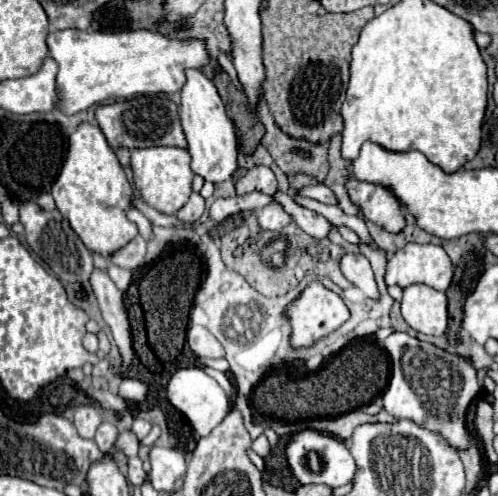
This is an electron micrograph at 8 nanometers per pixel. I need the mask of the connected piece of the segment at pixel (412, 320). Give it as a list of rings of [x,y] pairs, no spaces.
[[[412,284],[404,288],[404,298],[400,302],[402,318],[416,332],[442,336],[446,332],[446,294],[438,292],[426,284]]]

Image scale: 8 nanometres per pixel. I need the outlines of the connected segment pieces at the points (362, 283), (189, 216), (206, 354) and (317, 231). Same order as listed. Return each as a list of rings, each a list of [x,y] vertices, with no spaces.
[[[360,252],[358,254],[344,254],[340,260],[340,270],[368,298],[378,298],[378,288],[376,288],[374,274],[372,274],[372,268],[370,268],[370,262],[366,260],[366,256],[362,256]]]
[[[194,192],[194,194],[190,196],[190,200],[178,210],[176,216],[178,216],[182,222],[192,224],[192,222],[196,222],[196,220],[202,216],[202,212],[204,212],[204,198]]]
[[[190,326],[188,344],[198,358],[224,358],[224,346],[204,326]]]
[[[276,192],[274,198],[276,198],[276,202],[282,204],[284,210],[296,220],[296,224],[298,224],[304,232],[308,232],[310,236],[314,236],[314,238],[326,238],[328,232],[332,230],[332,224],[330,224],[322,214],[316,214],[316,212],[312,212],[312,210],[306,210],[306,208],[302,208],[302,206],[298,206],[288,194]]]

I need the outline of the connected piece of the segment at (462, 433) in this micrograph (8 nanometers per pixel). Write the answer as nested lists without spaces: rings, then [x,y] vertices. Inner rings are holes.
[[[392,332],[382,346],[392,360],[388,386],[382,392],[386,412],[394,418],[408,418],[428,430],[440,432],[440,436],[454,448],[466,448],[470,440],[466,430],[466,410],[482,388],[472,364],[436,348],[434,344],[420,342],[406,332]]]

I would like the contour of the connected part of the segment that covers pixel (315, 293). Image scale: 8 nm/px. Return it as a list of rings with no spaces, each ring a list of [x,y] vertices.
[[[318,280],[308,282],[308,286],[300,292],[300,296],[286,306],[284,314],[290,322],[290,346],[292,348],[310,348],[310,346],[314,346],[324,336],[330,336],[332,332],[336,332],[350,318],[350,310],[344,304],[344,300],[336,292],[328,290]]]

